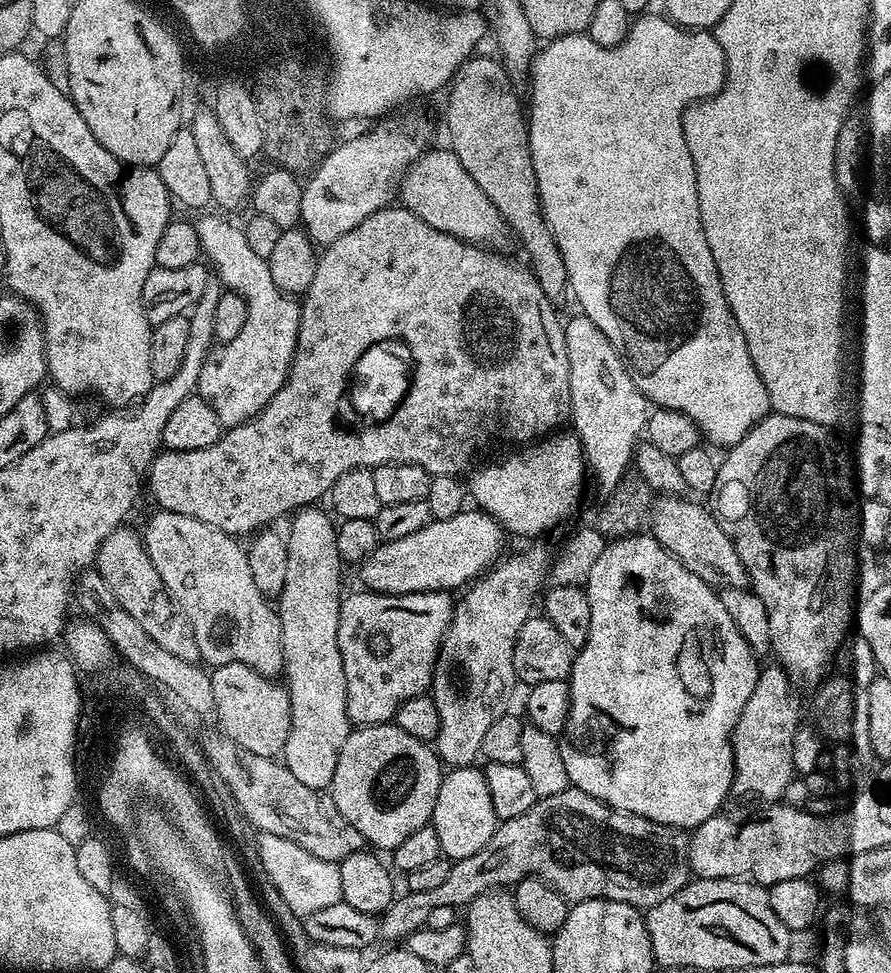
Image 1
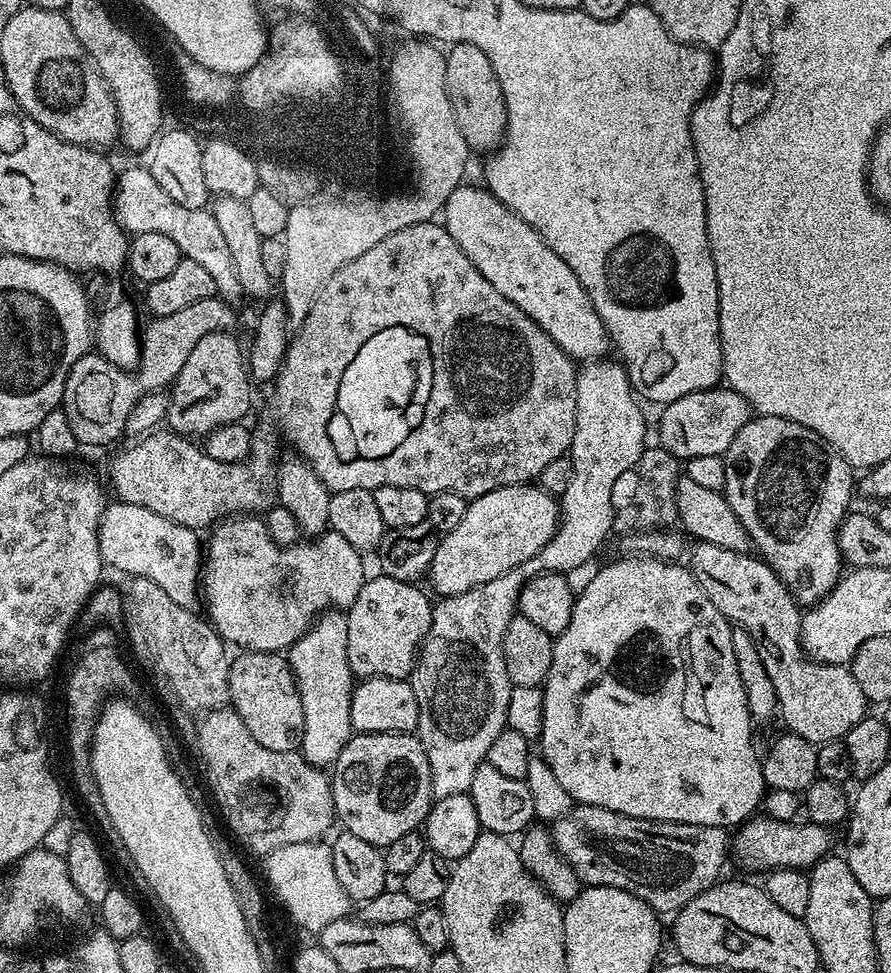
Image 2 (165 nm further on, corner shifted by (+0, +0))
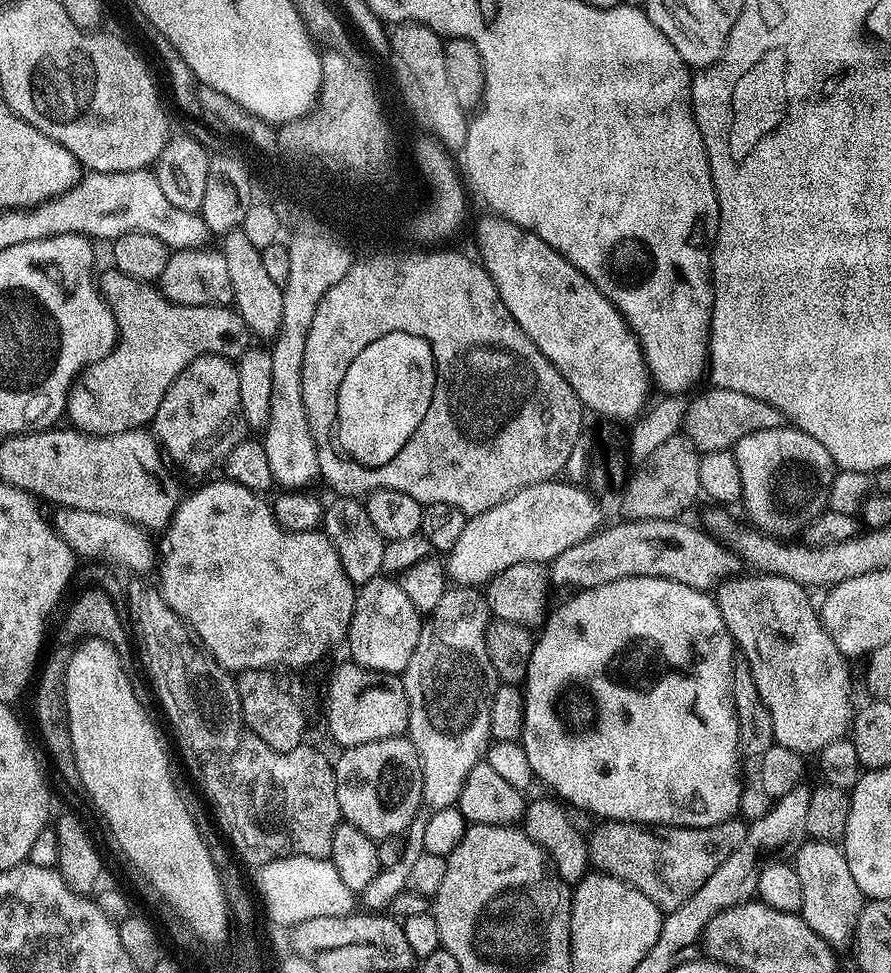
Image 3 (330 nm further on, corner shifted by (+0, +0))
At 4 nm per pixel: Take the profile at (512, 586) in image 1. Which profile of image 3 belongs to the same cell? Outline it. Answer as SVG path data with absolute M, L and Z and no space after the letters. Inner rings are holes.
M452 586L442 594L433 612L427 613L420 626L418 646L410 654L402 673L404 693L408 699L407 739L412 741L422 766L423 807L429 813L457 807L466 774L485 759L490 734L490 705L494 702L497 678L494 662L486 654L485 630L490 623L485 593L476 586Z

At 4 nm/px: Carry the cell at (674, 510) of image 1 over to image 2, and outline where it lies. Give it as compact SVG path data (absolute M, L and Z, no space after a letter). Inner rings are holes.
M696 542L692 545L690 548L690 556L692 552L692 564L690 563L692 577L698 582L698 586L702 586L706 598L710 598L710 602L714 602L714 606L718 606L718 610L728 621L733 625L744 628L746 634L750 634L750 638L754 638L754 646L762 658L762 666L766 666L766 674L770 674L770 682L774 682L774 690L780 703L778 716L781 721L784 719L785 725L783 727L796 736L806 738L811 744L817 746L830 742L831 740L843 740L844 735L850 730L850 726L858 726L858 722L865 716L866 709L869 707L868 699L862 694L862 689L858 686L858 682L854 682L851 667L842 664L820 664L816 660L809 660L808 657L804 655L804 649L800 642L800 630L799 627L796 627L796 625L799 625L802 615L801 605L796 603L796 599L792 597L792 593L788 591L788 587L778 578L776 571L771 568L769 564L764 563L759 555L739 552L734 549L726 549L724 546L701 542Z

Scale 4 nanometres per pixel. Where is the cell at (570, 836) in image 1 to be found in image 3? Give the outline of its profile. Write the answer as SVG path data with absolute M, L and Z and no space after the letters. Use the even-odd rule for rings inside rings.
M740 818L723 820L721 824L715 824L709 828L674 828L671 826L645 826L642 824L629 824L627 820L609 820L600 825L587 837L588 855L593 869L602 871L608 876L618 878L630 886L634 886L650 902L654 902L661 910L667 914L673 912L682 902L686 902L742 846L748 833L748 824L740 821Z

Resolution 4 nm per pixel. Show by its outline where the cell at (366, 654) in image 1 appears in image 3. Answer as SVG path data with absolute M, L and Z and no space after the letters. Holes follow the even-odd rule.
M381 574L359 585L354 614L348 627L346 648L352 651L351 659L364 668L400 674L406 662L410 662L414 646L418 646L421 623L421 613L416 611L414 602L406 598L406 590L402 590L395 579Z

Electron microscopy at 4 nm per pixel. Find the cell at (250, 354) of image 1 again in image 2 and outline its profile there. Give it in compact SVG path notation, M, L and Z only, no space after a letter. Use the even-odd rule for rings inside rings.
M147 167L128 168L119 173L114 184L114 215L129 234L166 234L178 246L181 257L199 262L214 278L216 291L221 297L233 298L241 295L242 289L234 262L230 258L230 249L218 222L214 222L211 211L203 208L178 206L147 170Z

